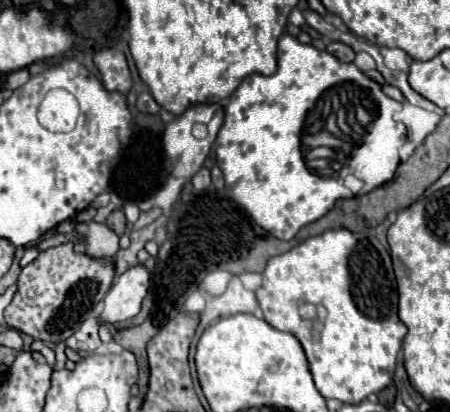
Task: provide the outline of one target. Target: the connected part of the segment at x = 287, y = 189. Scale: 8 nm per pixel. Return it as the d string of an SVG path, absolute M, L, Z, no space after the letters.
M284 33L278 41L278 71L270 77L264 75L248 75L238 89L232 93L232 97L228 99L228 103L224 105L224 123L218 131L216 137L216 163L224 173L224 181L226 181L226 193L268 233L272 233L276 239L292 239L304 225L314 223L318 219L322 219L336 203L336 199L340 197L350 197L350 191L344 187L344 179L348 175L358 177L364 185L362 185L362 195L370 193L372 189L384 185L386 181L390 181L396 173L396 167L400 163L400 147L406 143L406 127L404 123L394 119L394 113L398 113L402 109L402 105L390 97L386 97L380 89L380 85L372 79L368 79L354 63L342 63L338 61L334 55L330 55L328 51L318 51L312 45L302 45L296 37Z

